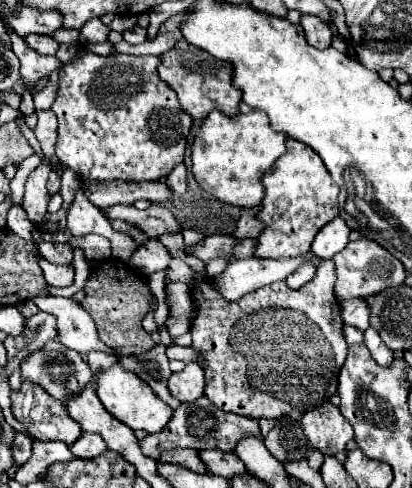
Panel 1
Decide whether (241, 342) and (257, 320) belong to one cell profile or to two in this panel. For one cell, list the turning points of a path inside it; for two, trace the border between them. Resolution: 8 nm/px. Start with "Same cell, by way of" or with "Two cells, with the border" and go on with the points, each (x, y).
Same cell, by way of (248, 329)

